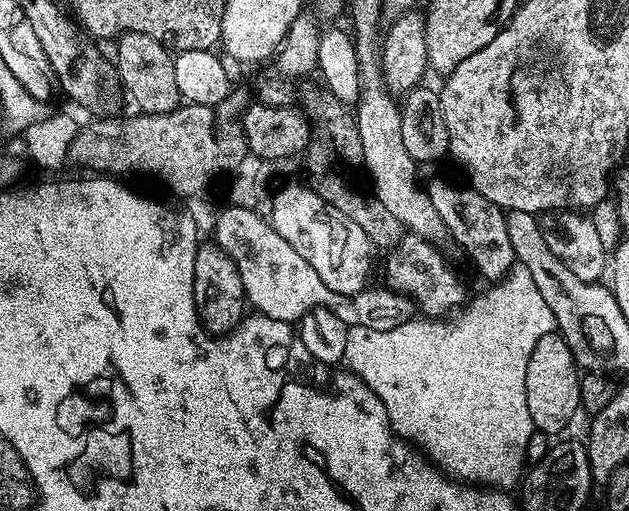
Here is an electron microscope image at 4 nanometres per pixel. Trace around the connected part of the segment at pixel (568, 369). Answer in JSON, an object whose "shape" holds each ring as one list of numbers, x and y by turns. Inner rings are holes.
{"shape":[[557,332,544,335,536,343,531,358,528,359,525,376,525,394,528,395,528,411,532,416,535,430,547,435,562,430,581,408,579,399,580,371,574,362,574,356,561,334]]}

